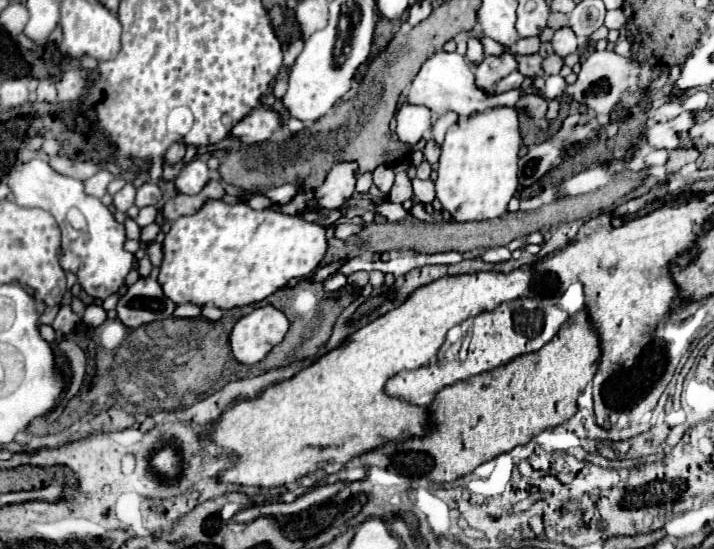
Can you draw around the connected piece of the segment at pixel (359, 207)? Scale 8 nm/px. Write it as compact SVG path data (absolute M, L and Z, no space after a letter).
M350 197L338 207L338 211L344 219L352 219L356 215L362 215L362 213L370 211L370 209L372 209L372 199L368 199L368 197L360 197L360 199Z

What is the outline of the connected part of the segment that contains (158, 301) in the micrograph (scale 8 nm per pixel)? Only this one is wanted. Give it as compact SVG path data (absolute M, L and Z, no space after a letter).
M140 277L116 303L118 319L130 329L172 317L174 309L176 305L162 293L162 287L152 277Z

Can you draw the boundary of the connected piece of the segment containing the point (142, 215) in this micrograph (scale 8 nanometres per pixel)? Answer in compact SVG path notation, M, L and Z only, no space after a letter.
M144 207L144 209L140 209L140 213L138 213L138 217L136 217L136 223L138 223L140 227L146 227L146 225L154 223L156 213L158 213L156 207Z

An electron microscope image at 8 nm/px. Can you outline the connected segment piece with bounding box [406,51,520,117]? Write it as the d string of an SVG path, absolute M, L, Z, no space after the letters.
M436 51L432 57L424 61L420 71L410 83L410 89L406 93L408 103L416 105L426 105L434 115L444 115L446 111L454 111L460 117L466 117L474 111L484 111L486 107L502 107L508 105L512 107L520 97L520 91L508 91L502 95L488 95L486 91L478 89L474 85L474 73L468 67L466 59L462 55L448 53L448 51Z

